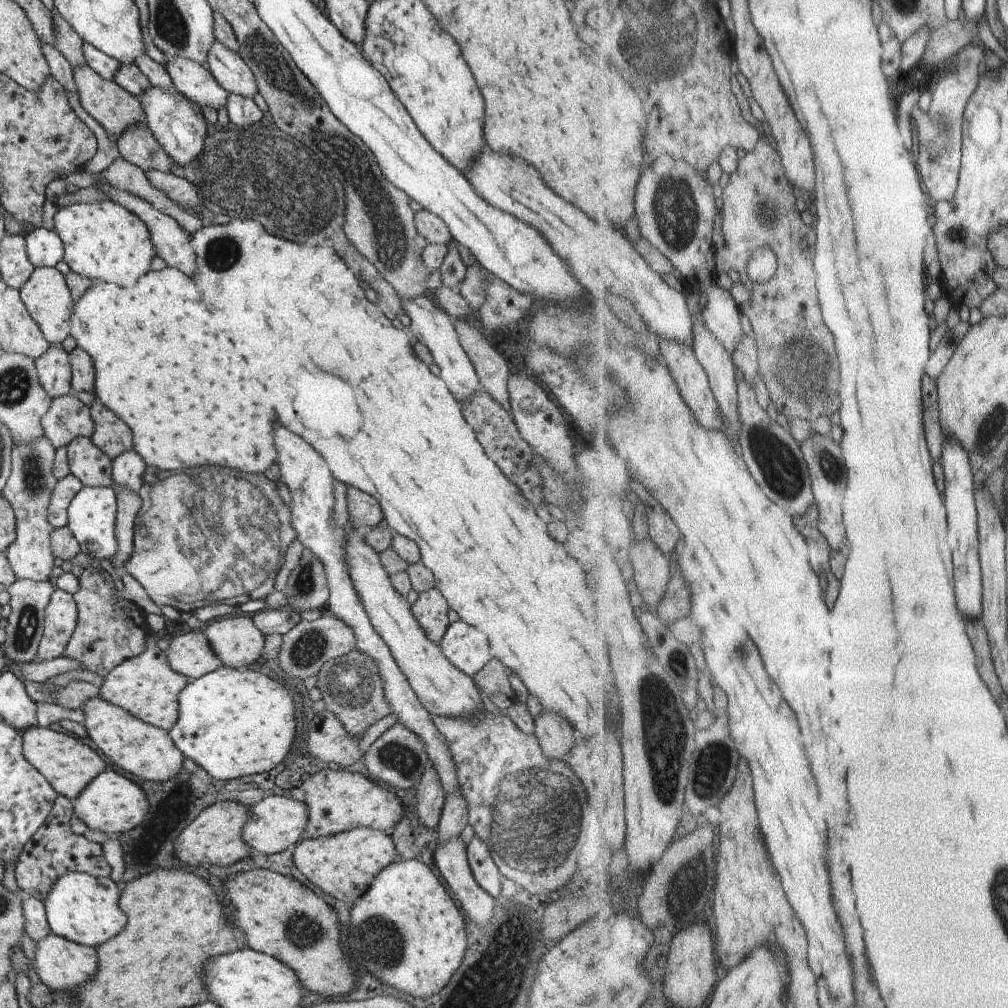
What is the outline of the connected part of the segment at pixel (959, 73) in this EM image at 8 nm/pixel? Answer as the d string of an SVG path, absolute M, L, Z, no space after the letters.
M973 43L969 45L959 56L955 59L959 60L959 65L950 71L947 75L944 75L941 79L936 78L935 85L932 87L933 102L928 112L922 110L918 106L914 113L910 116L912 121L916 122L918 127L917 136L913 136L914 139L920 143L920 158L919 166L922 168L923 178L926 180L926 185L931 193L932 198L937 201L952 201L956 199L961 186L961 177L963 170L963 161L965 156L965 115L972 101L974 94L978 91L980 84L982 83L982 62L986 58L986 50L982 48L981 43Z

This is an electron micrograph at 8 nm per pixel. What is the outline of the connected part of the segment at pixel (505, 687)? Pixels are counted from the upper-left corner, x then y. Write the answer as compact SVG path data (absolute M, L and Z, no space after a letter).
M492 658L480 672L473 676L473 681L484 696L488 696L494 706L506 711L515 700L514 690L510 686L508 669L498 658Z

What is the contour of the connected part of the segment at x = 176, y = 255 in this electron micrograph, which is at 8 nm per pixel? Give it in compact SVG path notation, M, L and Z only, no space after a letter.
M98 182L95 186L102 188L108 194L110 201L122 205L126 210L134 213L146 224L146 228L148 228L148 232L150 232L152 238L152 244L154 244L154 250L156 250L156 255L160 256L169 267L181 270L186 276L194 276L194 272L196 272L196 252L194 252L194 248L190 244L191 234L188 234L176 220L170 218L170 216L166 216L166 214L162 214L160 210L154 208L152 204L148 204L146 200L140 200L138 196L130 196L128 192L116 190L108 182Z

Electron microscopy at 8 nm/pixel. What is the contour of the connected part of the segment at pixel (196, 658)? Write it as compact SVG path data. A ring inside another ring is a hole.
M187 630L185 634L178 634L170 640L170 645L164 651L168 660L170 669L173 672L186 676L186 679L192 680L205 676L222 666L222 662L214 655L211 650L210 642L206 638L204 631Z

